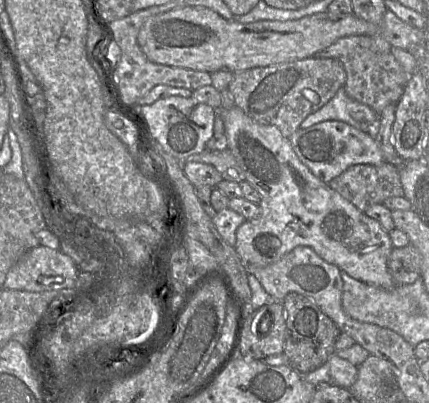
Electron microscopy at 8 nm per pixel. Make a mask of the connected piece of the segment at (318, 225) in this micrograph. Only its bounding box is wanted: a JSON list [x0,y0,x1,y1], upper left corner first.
[215,107,399,290]

